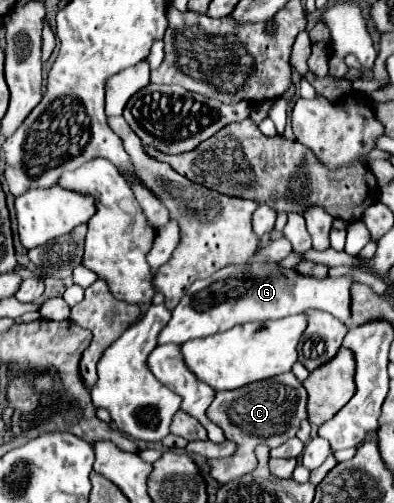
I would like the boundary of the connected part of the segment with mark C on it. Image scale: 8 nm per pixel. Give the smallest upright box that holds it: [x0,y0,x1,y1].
[207,373,307,483]

